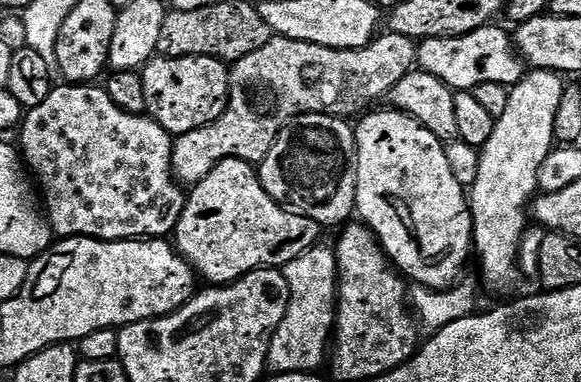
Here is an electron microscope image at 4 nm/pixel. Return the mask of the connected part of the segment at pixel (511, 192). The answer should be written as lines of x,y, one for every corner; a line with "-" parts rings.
549,70
527,71
522,81
509,89
508,106
504,114
497,116
492,136
480,148
480,174
476,174
476,182
468,188
468,203
474,223
472,248
476,253
476,260
478,256
479,266
482,267
482,280
494,292
502,292
505,288
512,287
518,276
518,247
521,246
522,235
526,232
528,209
539,191
538,171
556,144
553,126
563,87
564,80
559,73

